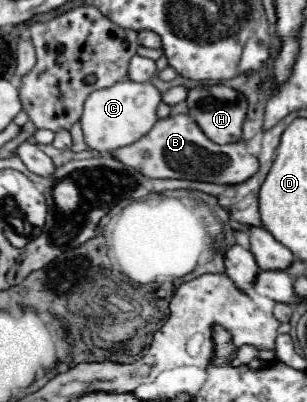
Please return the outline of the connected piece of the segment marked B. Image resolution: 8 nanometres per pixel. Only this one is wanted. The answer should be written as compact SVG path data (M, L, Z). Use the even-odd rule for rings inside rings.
M188 114L158 120L146 136L130 146L118 148L116 152L112 152L112 156L124 160L126 164L132 164L132 168L152 178L186 178L214 184L242 184L258 172L258 160L248 154L240 142L224 146L210 142Z

